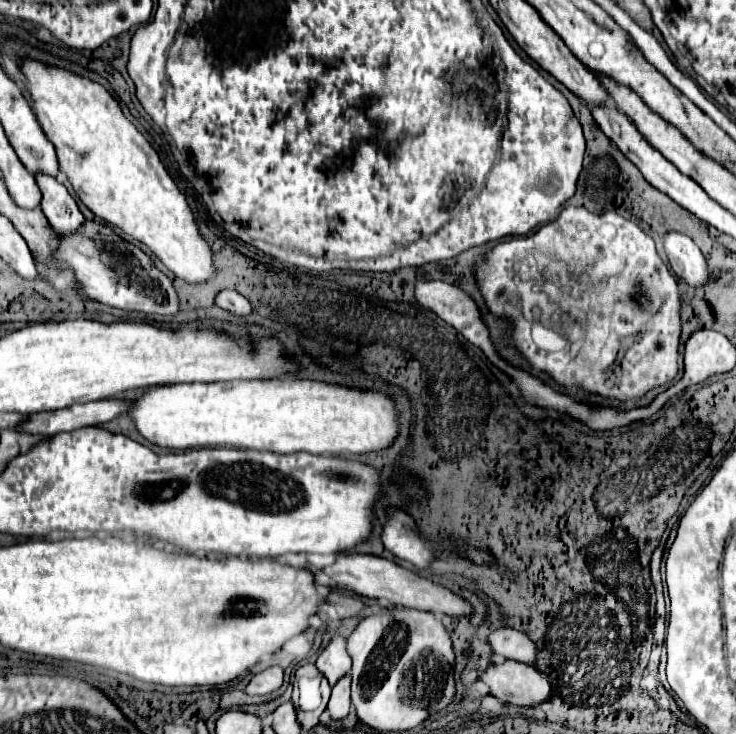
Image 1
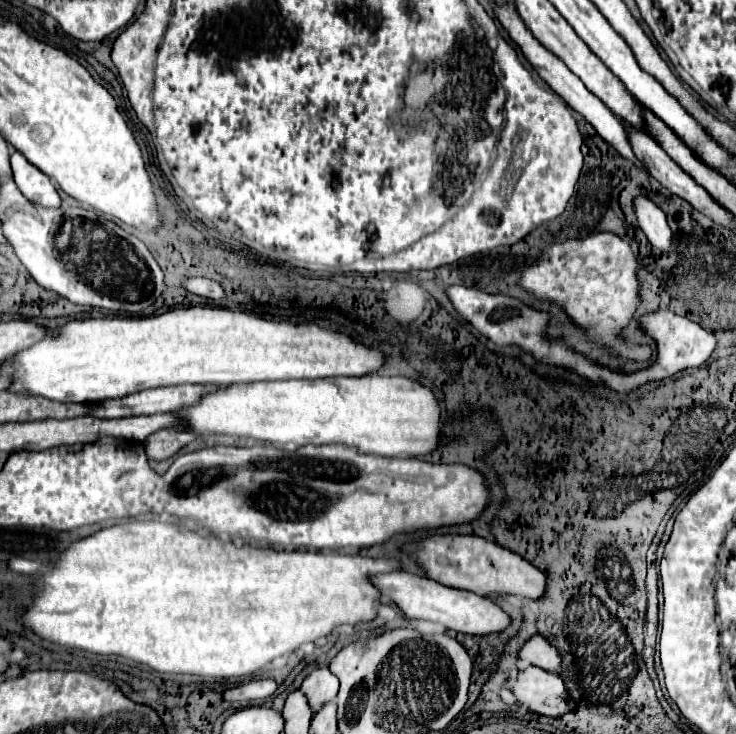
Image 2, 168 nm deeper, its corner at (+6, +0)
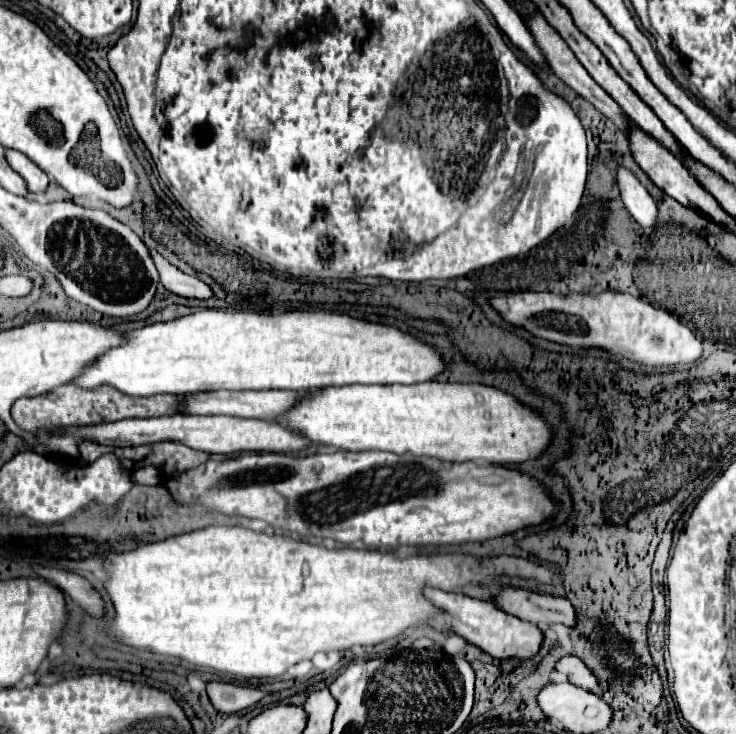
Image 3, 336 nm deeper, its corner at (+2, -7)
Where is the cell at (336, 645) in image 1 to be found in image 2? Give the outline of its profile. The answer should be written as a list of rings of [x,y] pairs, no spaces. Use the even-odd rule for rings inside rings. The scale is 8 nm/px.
[[[317,667],[305,677],[299,691],[303,691],[313,713],[317,713],[325,703],[335,699],[339,691],[339,679],[327,667]]]

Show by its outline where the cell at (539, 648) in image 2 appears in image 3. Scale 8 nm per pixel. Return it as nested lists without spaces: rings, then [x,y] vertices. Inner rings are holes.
[[[567,654],[567,656],[563,656],[563,658],[555,664],[555,670],[557,670],[559,674],[563,674],[571,684],[595,692],[595,678],[593,678],[593,674],[587,670],[587,666],[585,666],[579,658]]]

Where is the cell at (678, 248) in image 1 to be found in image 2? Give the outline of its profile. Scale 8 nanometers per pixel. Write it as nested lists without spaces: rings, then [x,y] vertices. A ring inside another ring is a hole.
[[[643,195],[633,201],[633,209],[635,209],[635,215],[637,215],[639,227],[647,235],[649,243],[663,253],[673,251],[675,249],[673,231],[667,225],[665,213],[649,197],[643,197]]]

